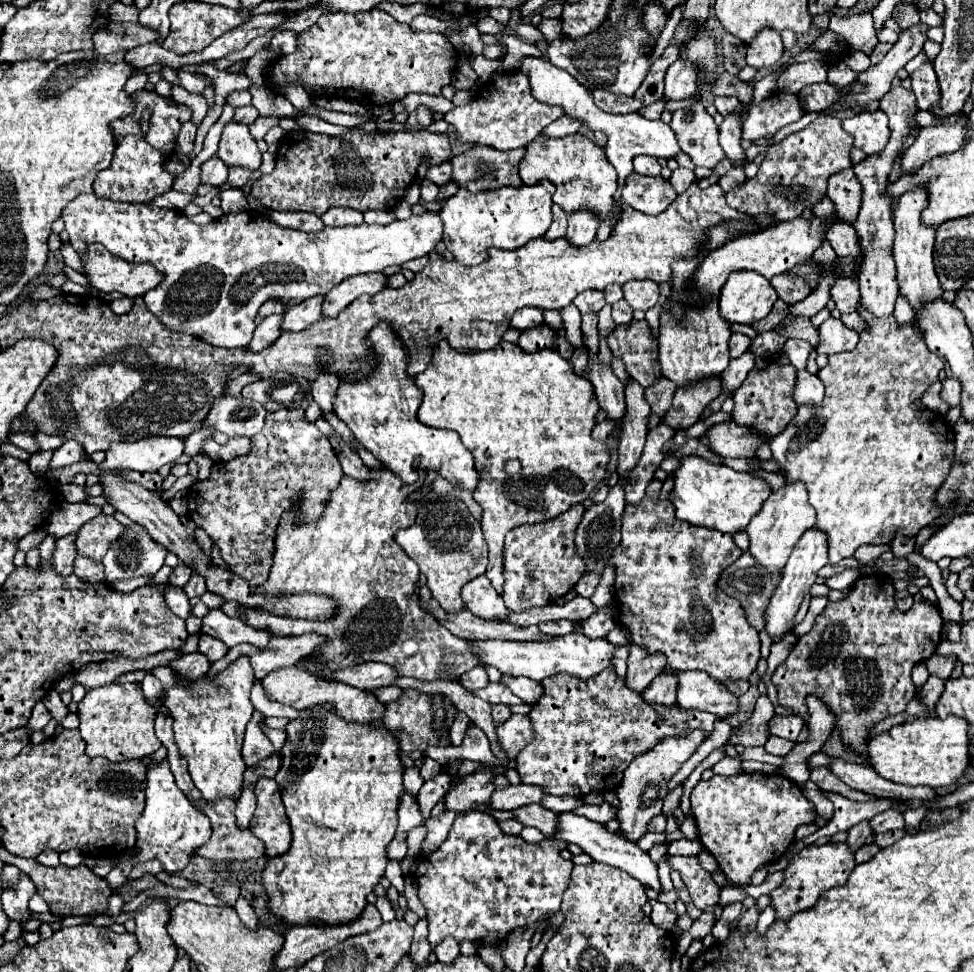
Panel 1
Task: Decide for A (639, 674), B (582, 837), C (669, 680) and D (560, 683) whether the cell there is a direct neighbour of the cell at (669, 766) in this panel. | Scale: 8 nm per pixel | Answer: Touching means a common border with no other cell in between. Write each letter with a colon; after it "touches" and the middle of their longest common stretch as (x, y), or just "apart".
A: apart
B: touches (625, 838)
C: apart
D: touches (653, 747)

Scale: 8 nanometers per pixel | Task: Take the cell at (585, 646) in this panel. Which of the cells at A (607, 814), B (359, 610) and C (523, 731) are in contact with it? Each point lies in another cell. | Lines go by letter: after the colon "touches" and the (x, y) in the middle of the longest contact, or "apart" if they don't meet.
A: apart
B: touches (473, 654)
C: apart

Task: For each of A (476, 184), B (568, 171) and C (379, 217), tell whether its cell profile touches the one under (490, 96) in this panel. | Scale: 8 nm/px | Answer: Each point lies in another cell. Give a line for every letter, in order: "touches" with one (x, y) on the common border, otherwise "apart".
A: touches (497, 150)
B: touches (532, 139)
C: apart

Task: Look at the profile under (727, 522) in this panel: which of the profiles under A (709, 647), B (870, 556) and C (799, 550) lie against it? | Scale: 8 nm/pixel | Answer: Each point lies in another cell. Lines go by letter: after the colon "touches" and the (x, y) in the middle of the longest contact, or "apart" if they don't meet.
A: touches (694, 523)
B: apart
C: apart

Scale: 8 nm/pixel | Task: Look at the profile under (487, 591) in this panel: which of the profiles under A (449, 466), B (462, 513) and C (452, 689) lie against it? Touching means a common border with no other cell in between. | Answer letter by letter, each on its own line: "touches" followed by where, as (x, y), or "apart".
A: apart
B: touches (464, 585)
C: apart

